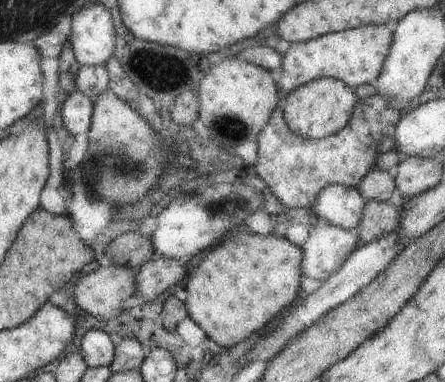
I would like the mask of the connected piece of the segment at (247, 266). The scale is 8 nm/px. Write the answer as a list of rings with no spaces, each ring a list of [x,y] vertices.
[[[235,230],[229,237],[224,237],[214,245],[195,267],[188,269],[183,280],[183,287],[187,291],[184,303],[177,300],[175,296],[167,297],[163,300],[157,320],[167,331],[173,331],[181,319],[189,317],[205,332],[206,337],[219,347],[225,349],[233,347],[240,341],[254,337],[297,297],[297,289],[301,281],[299,263],[301,263],[300,247],[289,243],[281,235],[241,233]]]

